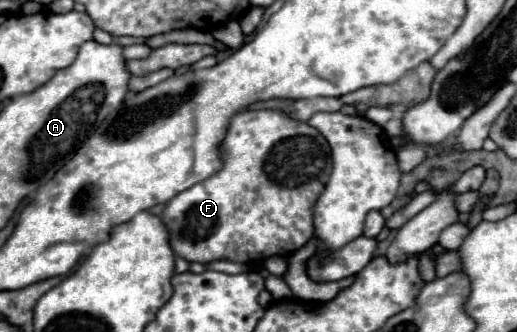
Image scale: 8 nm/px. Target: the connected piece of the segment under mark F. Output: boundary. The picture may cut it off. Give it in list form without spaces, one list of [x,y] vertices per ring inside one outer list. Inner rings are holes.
[[[244,110],[232,116],[218,150],[222,168],[214,176],[168,200],[164,212],[160,214],[160,220],[168,230],[172,252],[188,262],[200,264],[208,264],[212,260],[252,264],[258,260],[258,248],[260,258],[286,258],[302,248],[314,234],[312,206],[318,200],[322,186],[326,186],[332,170],[330,146],[322,134],[306,122],[298,122],[280,110]]]

